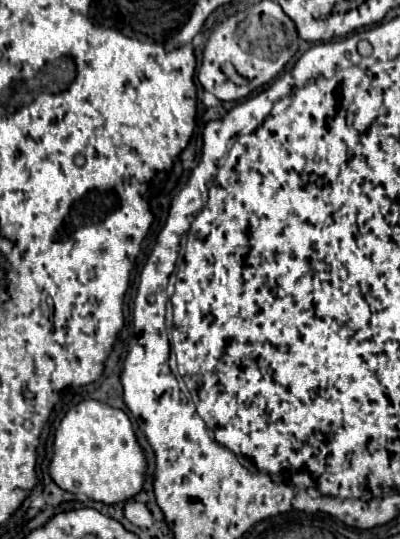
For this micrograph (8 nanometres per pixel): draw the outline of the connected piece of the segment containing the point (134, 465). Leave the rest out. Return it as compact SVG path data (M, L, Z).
M91 398L81 400L77 408L69 408L55 430L49 474L61 490L85 494L103 504L133 498L145 480L145 454L137 444L127 414Z

